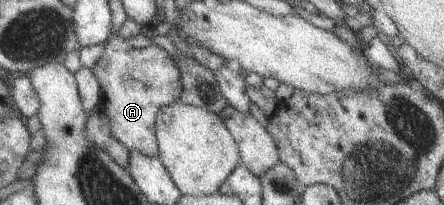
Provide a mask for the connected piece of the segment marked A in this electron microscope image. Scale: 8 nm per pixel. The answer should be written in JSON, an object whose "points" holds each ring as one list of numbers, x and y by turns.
{"points":[[112,36,102,48,91,72,101,89,100,109,108,118,112,137,126,147,128,153,157,155,155,119,158,110,178,101,181,81,175,61,154,44,143,48,131,47,127,40]]}

